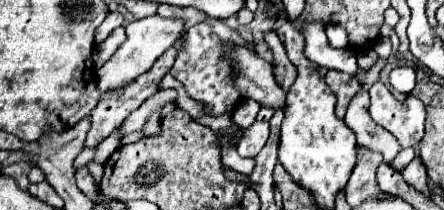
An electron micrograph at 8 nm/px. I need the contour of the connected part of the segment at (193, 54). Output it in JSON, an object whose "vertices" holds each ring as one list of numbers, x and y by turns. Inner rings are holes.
{"vertices":[[195,25,185,33,185,43,173,63,171,75,177,77,185,85,187,93,193,99,207,103,209,113,213,115,223,113,223,111,233,111,241,101,241,95,233,87,231,63,223,59,221,39,215,33,211,33,209,25]]}

